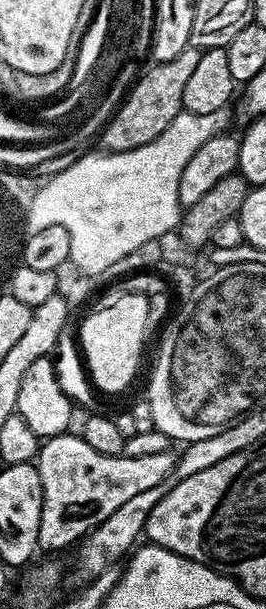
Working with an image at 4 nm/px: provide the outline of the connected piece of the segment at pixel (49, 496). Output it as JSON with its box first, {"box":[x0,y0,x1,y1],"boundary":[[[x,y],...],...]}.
{"box":[36,433,177,551],"boundary":[[[65,433],[54,435],[43,440],[36,468],[42,477],[42,521],[38,525],[37,548],[43,551],[60,551],[63,547],[79,544],[89,531],[93,531],[114,509],[118,509],[130,497],[154,489],[154,485],[168,483],[173,469],[176,468],[177,456],[171,450],[152,453],[147,457],[126,457],[124,454],[103,456],[81,438],[79,434]]]}

